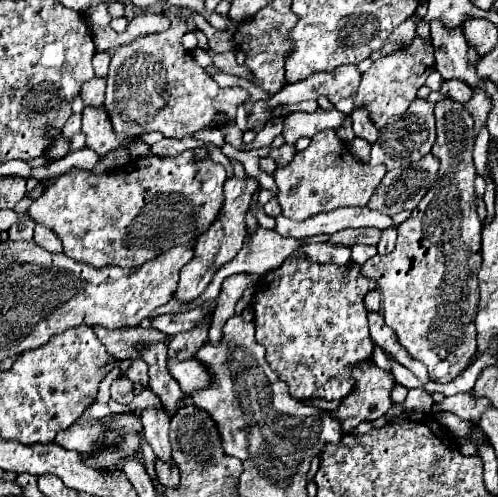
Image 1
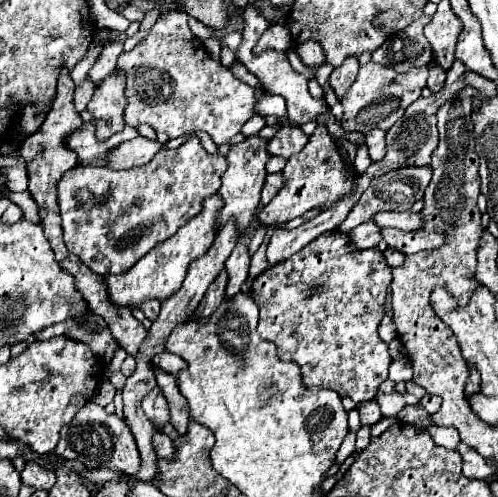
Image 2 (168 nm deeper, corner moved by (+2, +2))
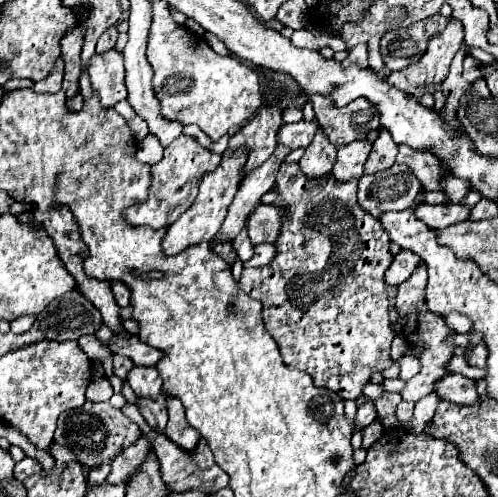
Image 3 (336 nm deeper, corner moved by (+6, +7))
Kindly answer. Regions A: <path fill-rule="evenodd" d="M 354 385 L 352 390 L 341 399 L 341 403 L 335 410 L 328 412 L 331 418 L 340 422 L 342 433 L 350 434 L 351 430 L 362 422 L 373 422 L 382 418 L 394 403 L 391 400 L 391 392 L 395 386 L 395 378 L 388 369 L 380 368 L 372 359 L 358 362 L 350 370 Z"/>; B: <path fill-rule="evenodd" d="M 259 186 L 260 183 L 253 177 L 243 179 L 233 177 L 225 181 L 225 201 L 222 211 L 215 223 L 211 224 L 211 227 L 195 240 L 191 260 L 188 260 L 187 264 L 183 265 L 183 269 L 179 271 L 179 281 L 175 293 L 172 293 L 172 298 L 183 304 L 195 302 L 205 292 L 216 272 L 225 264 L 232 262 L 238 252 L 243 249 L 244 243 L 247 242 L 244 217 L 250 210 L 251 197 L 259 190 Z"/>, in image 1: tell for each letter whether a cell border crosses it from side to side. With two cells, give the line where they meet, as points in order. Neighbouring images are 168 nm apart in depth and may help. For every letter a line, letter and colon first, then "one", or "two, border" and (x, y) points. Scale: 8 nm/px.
A: one
B: one

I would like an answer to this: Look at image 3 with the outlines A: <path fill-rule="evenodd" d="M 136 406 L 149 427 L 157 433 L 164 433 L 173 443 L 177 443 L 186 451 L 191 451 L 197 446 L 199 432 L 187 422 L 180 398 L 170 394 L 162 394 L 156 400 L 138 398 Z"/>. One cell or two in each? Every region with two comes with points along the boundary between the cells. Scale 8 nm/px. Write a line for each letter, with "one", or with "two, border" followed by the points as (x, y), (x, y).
A: two, border (165, 395), (167, 421), (164, 432)

